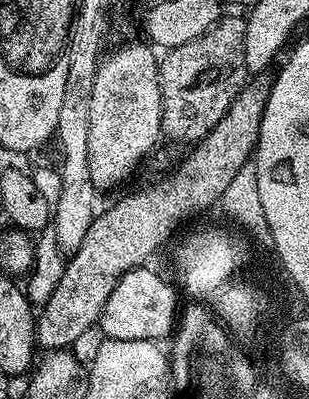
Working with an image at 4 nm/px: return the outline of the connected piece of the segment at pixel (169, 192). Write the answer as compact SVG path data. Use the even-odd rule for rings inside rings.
M254 75L232 99L228 111L212 127L208 136L193 146L194 149L178 165L175 173L167 175L163 181L138 189L127 197L119 199L115 205L99 212L84 235L84 243L76 252L69 254L66 270L52 291L52 299L37 314L36 341L43 350L67 349L102 319L102 312L108 303L108 295L116 283L130 269L147 264L146 261L189 217L202 213L221 202L228 183L232 183L236 171L253 158L258 148L260 123L264 119L264 107L268 103L271 78Z

